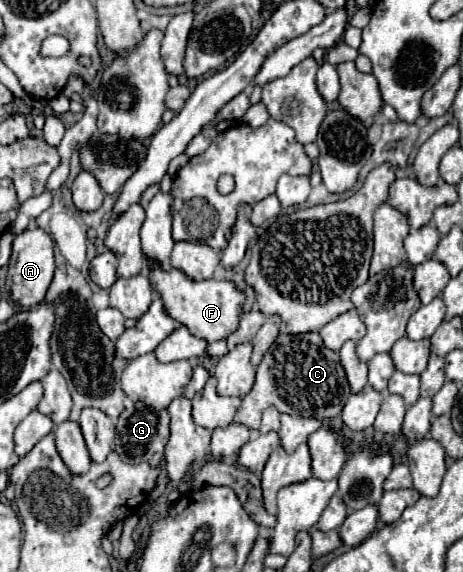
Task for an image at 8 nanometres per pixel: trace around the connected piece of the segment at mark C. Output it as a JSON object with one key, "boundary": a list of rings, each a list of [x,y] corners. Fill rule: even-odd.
{"boundary":[[[318,332],[280,334],[258,364],[254,388],[242,398],[242,406],[236,412],[234,422],[256,430],[260,426],[260,416],[268,406],[276,406],[278,412],[290,416],[332,420],[340,416],[350,394],[352,392],[346,380],[346,372],[340,364],[340,354],[328,350]]]}

